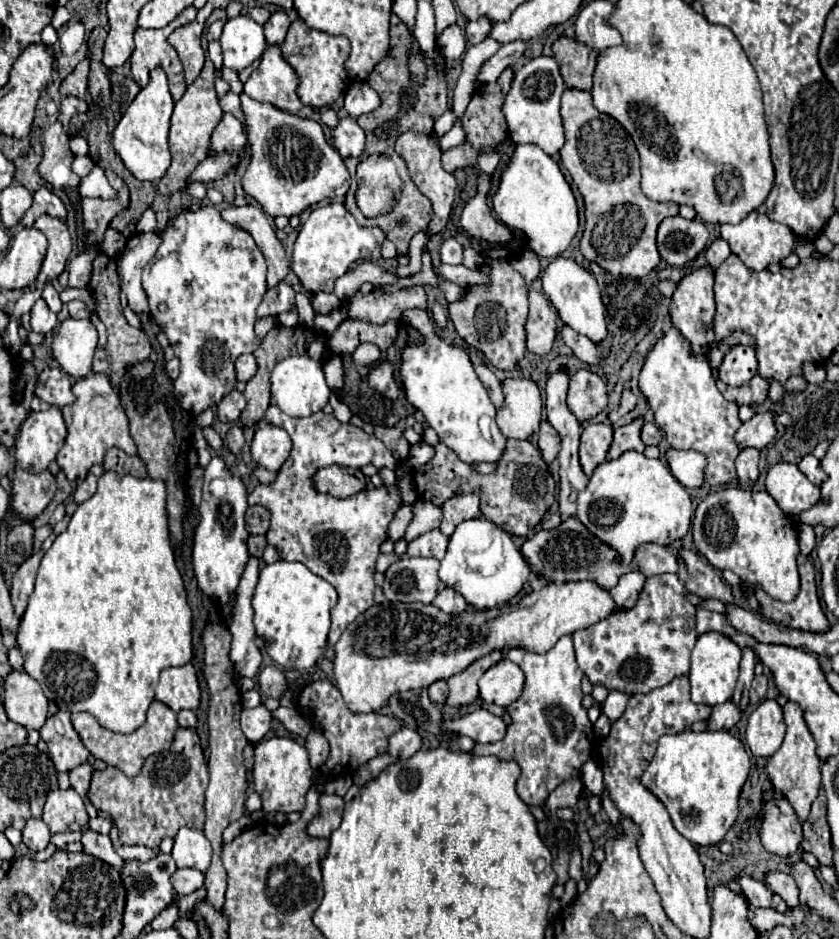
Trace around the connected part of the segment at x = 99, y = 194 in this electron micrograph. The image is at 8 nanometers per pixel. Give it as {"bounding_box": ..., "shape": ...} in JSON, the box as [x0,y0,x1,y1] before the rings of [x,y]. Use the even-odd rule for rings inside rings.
{"bounding_box":[79,166,115,198],"shape":[[[95,166],[91,170],[89,176],[85,176],[79,184],[79,194],[80,196],[93,196],[93,198],[115,198],[115,190],[109,186],[107,178],[105,178],[105,172]]]}

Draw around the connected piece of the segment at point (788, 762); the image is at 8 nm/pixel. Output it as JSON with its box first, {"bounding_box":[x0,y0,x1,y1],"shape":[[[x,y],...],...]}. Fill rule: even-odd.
{"bounding_box":[767,702,821,824],"shape":[[[787,702],[783,706],[783,712],[785,712],[785,724],[787,724],[787,734],[785,734],[785,740],[781,744],[781,748],[769,758],[767,762],[767,774],[769,774],[769,780],[771,784],[775,786],[775,790],[779,790],[787,800],[789,804],[793,806],[799,822],[803,824],[809,816],[809,810],[811,810],[811,802],[815,800],[819,788],[821,788],[821,760],[817,756],[817,746],[815,746],[815,740],[803,720],[803,712],[801,708],[795,704],[795,702]]]}

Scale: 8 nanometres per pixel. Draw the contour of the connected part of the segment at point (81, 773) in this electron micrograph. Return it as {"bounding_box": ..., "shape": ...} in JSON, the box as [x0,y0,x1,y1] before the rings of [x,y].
{"bounding_box":[69,762,91,798],"shape":[[[83,762],[79,768],[73,768],[69,772],[69,780],[71,780],[71,786],[79,792],[81,798],[87,796],[87,790],[89,790],[89,780],[91,780],[91,764],[89,762]]]}

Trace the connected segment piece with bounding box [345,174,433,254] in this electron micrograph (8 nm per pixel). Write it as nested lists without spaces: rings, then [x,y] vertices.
[[[351,174],[353,181],[346,194],[345,206],[347,210],[355,217],[357,223],[364,227],[379,227],[385,236],[397,244],[397,250],[407,254],[409,252],[409,240],[415,232],[425,232],[427,224],[431,222],[431,200],[423,196],[421,192],[401,192],[397,202],[387,214],[379,214],[377,218],[367,218],[359,210],[355,193],[357,182],[355,176]]]

